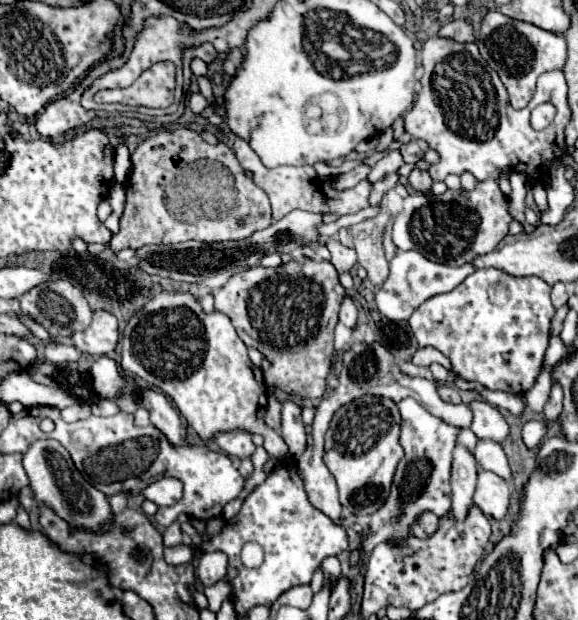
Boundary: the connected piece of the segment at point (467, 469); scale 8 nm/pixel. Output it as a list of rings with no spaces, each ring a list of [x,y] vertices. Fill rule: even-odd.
[[[456,444],[452,458],[452,516],[456,520],[464,520],[468,508],[472,506],[476,472],[478,472],[478,462],[474,454],[468,448]]]

